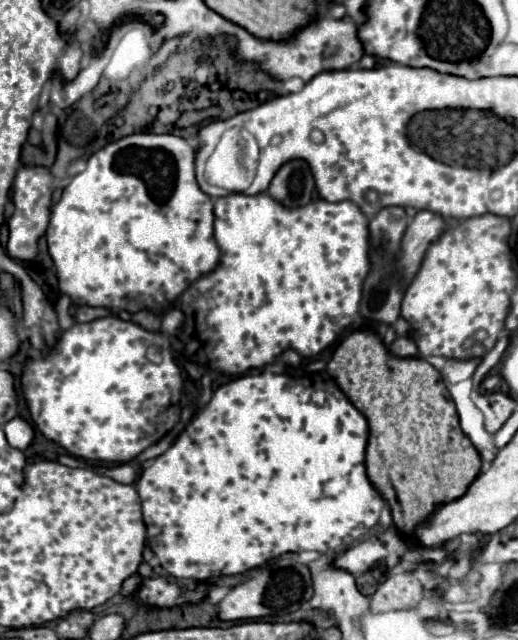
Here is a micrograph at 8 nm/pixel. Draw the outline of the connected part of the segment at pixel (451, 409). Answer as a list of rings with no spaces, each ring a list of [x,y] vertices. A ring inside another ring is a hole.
[[[355,330],[337,344],[327,364],[327,372],[355,404],[355,408],[359,408],[359,412],[367,418],[367,474],[375,488],[379,488],[383,498],[389,502],[393,524],[399,528],[399,532],[411,532],[411,528],[415,528],[423,516],[429,516],[435,510],[435,504],[463,496],[467,484],[471,484],[471,480],[475,480],[479,474],[481,458],[471,440],[459,428],[455,404],[441,372],[435,366],[423,358],[393,356],[373,330]]]

